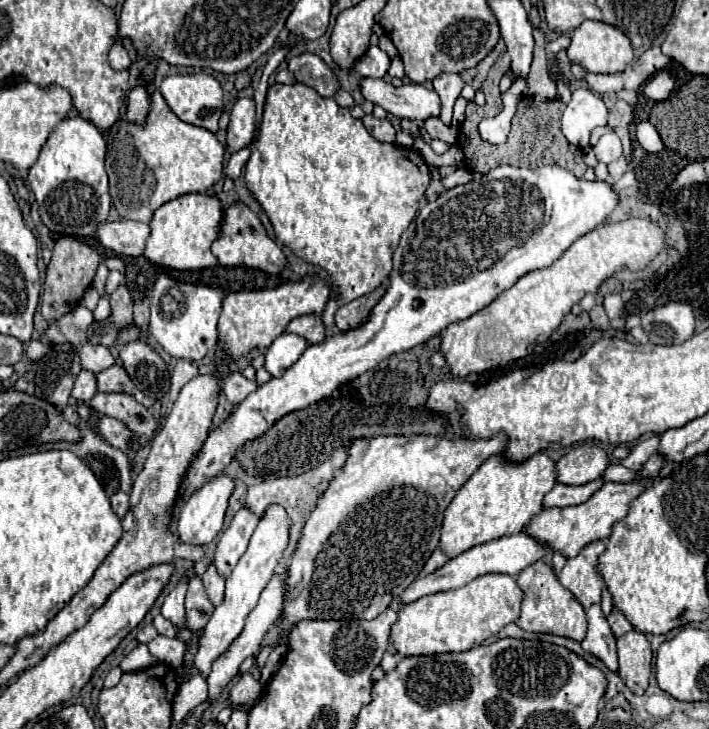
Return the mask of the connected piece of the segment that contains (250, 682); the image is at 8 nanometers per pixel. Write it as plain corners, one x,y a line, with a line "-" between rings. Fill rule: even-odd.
243,673
241,679
229,691
231,709
249,711
255,705
255,701
261,697
261,689
263,687
261,687
261,683
257,679
253,679
249,673

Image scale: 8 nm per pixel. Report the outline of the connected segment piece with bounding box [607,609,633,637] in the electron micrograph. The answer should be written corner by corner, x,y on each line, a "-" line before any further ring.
617,609
611,611
611,615
609,615
607,621
609,621
609,627
611,627
611,631
613,631
615,637
621,637
621,635
625,635
625,633
629,633
633,629
631,623

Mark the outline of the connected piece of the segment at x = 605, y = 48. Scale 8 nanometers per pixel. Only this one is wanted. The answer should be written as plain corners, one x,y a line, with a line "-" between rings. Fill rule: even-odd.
589,19
573,31
571,45
567,49
567,57
569,57
569,61
579,63
583,69
587,69
591,73
619,73
633,61
633,47
631,47
629,37
625,33
617,31
617,27

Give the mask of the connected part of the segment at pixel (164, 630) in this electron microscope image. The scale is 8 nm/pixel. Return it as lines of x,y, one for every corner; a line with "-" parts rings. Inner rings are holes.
158,614
153,619
153,625
155,625
155,629
161,635
167,635
167,637
177,637
179,635
179,627
175,627
173,623
169,623
169,619
165,619
161,614

